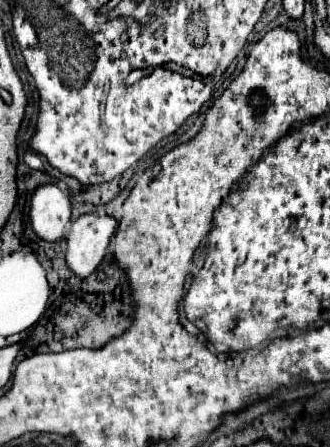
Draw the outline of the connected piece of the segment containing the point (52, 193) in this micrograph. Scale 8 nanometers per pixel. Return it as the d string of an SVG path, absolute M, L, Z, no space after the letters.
M55 184L39 186L31 202L31 226L39 238L57 242L65 236L67 224L71 222L69 194Z

